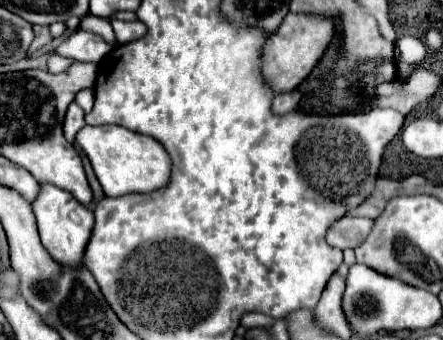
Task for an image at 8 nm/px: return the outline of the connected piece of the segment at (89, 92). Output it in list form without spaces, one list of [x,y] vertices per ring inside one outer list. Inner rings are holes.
[[[94,88],[80,90],[80,92],[76,94],[76,104],[78,104],[84,112],[90,112],[92,106],[94,106]]]

